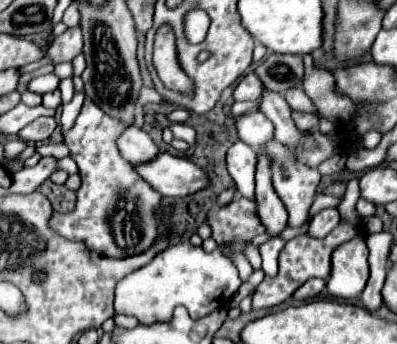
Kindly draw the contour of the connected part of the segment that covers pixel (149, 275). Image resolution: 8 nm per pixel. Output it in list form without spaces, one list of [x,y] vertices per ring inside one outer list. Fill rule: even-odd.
[[[189,241],[167,247],[157,253],[151,263],[133,271],[117,283],[117,313],[135,315],[139,323],[155,323],[171,319],[173,309],[183,305],[191,319],[201,319],[219,309],[223,301],[231,299],[241,285],[235,265],[221,253],[207,253],[203,247],[195,247]]]

